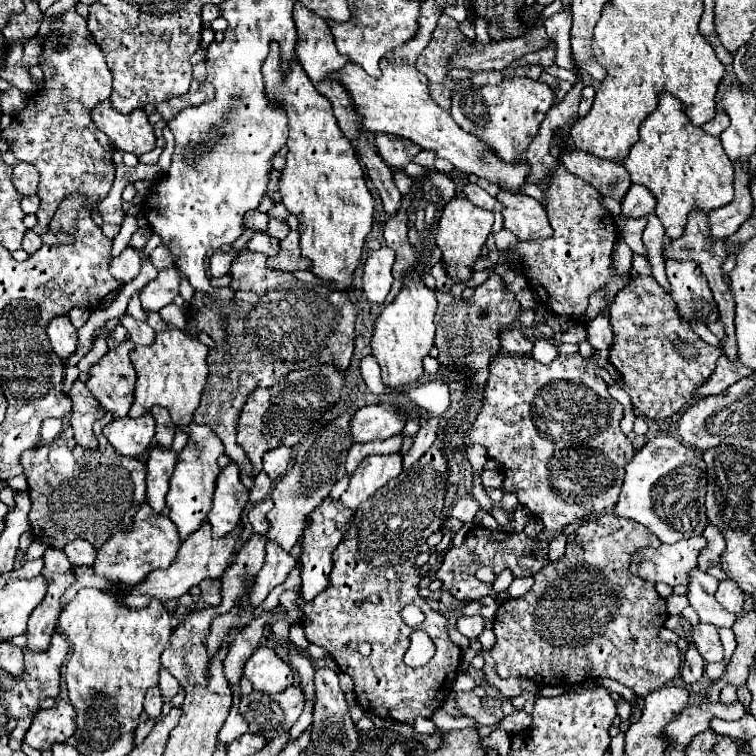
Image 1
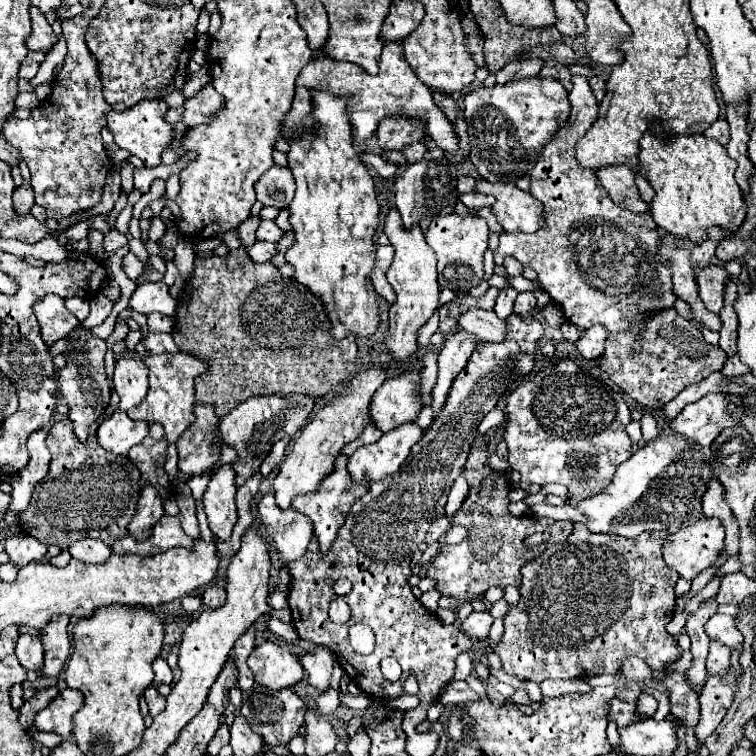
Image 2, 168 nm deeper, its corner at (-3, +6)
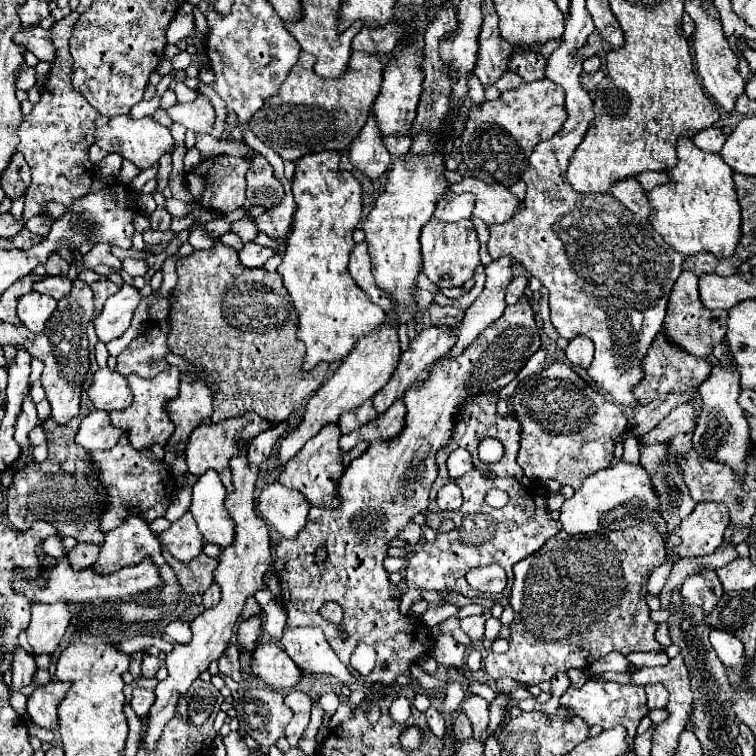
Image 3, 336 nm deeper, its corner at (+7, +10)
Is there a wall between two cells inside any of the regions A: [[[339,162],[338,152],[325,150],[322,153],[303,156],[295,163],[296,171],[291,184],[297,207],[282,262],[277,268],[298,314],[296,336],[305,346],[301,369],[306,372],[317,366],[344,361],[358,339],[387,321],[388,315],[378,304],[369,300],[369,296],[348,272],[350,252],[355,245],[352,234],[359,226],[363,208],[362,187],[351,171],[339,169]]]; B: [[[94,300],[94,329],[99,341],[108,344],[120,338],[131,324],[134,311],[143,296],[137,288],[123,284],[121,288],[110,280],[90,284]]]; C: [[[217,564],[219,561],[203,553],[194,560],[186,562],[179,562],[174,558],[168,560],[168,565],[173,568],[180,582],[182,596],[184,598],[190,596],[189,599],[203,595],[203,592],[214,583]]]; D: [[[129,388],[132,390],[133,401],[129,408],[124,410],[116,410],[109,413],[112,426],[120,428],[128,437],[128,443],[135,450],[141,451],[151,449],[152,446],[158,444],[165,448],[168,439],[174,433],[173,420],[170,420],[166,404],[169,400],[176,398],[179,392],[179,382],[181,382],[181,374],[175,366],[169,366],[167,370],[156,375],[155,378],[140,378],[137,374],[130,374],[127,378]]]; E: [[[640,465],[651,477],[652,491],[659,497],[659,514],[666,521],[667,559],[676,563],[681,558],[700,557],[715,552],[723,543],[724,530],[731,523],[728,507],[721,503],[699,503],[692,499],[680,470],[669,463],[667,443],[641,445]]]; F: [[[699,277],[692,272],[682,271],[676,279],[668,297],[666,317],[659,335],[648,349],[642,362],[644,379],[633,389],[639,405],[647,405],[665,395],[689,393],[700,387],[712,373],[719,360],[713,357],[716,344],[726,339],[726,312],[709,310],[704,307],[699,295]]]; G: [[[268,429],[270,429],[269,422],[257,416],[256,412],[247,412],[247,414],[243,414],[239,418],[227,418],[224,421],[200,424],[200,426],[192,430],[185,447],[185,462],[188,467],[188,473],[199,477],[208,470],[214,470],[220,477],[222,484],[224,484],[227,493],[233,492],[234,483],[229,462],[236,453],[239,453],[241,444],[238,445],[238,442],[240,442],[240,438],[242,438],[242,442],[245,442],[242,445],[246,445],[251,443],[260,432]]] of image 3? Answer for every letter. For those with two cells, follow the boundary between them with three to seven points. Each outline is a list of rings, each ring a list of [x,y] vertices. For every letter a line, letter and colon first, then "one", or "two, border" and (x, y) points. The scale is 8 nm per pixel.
A: one
B: two, border (120, 290), (105, 300), (101, 312), (94, 318)
C: one
D: one
E: two, border (698, 502), (674, 529), (674, 533), (680, 539), (674, 551), (681, 557)
F: two, border (659, 335), (695, 357), (702, 357), (713, 366)
G: one

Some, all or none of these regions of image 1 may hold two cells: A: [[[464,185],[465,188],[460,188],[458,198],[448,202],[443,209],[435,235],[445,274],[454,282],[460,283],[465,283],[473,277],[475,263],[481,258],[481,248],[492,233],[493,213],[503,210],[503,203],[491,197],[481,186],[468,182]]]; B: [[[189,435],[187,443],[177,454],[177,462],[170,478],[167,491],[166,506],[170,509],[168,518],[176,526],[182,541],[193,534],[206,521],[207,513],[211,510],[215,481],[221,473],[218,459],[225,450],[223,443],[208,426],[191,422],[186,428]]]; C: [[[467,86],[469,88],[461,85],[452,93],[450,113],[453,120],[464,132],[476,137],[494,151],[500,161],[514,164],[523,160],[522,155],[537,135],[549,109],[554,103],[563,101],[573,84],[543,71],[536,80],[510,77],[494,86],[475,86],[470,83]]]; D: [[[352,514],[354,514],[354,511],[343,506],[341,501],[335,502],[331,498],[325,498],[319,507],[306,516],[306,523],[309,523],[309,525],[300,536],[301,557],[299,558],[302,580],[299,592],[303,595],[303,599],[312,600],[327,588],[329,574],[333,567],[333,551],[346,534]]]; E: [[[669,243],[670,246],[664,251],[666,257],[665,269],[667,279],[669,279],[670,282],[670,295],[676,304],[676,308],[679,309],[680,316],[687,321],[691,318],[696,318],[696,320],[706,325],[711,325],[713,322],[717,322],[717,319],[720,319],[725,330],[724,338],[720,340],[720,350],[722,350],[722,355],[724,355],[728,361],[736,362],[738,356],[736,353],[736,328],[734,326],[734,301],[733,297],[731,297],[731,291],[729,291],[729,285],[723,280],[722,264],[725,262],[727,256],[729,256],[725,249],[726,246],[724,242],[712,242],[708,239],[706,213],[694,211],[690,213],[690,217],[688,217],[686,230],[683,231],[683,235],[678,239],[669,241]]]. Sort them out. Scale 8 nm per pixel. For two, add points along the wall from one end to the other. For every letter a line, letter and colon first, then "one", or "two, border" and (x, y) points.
A: two, border (460, 192), (473, 204), (483, 209), (488, 209), (492, 213)
B: one
C: two, border (537, 79), (544, 82), (550, 88), (554, 94), (555, 102)
D: one
E: two, border (666, 259), (691, 260), (698, 265), (706, 278), (711, 297), (716, 303), (719, 318)

